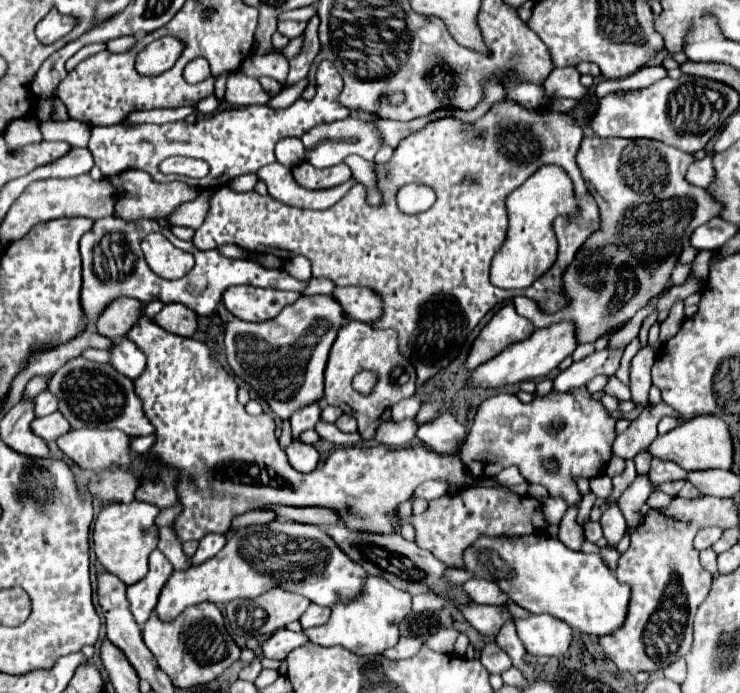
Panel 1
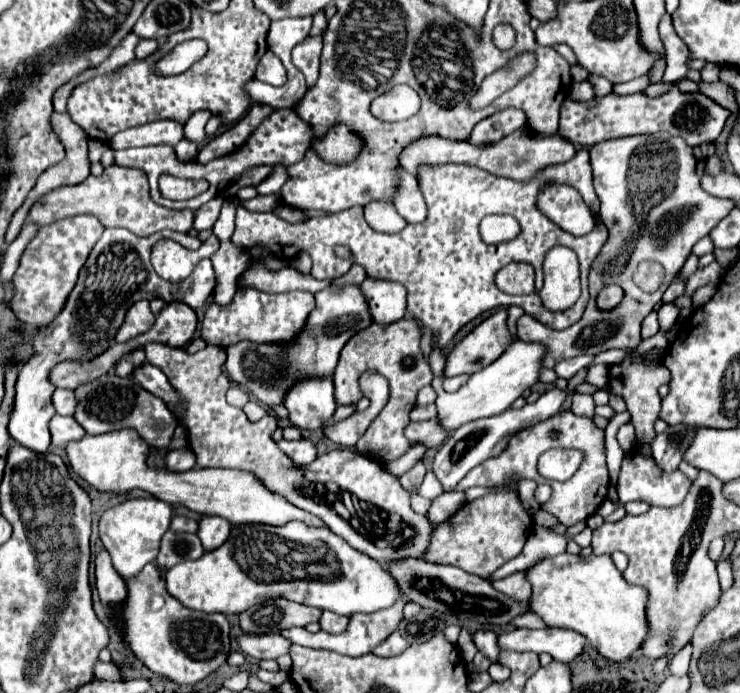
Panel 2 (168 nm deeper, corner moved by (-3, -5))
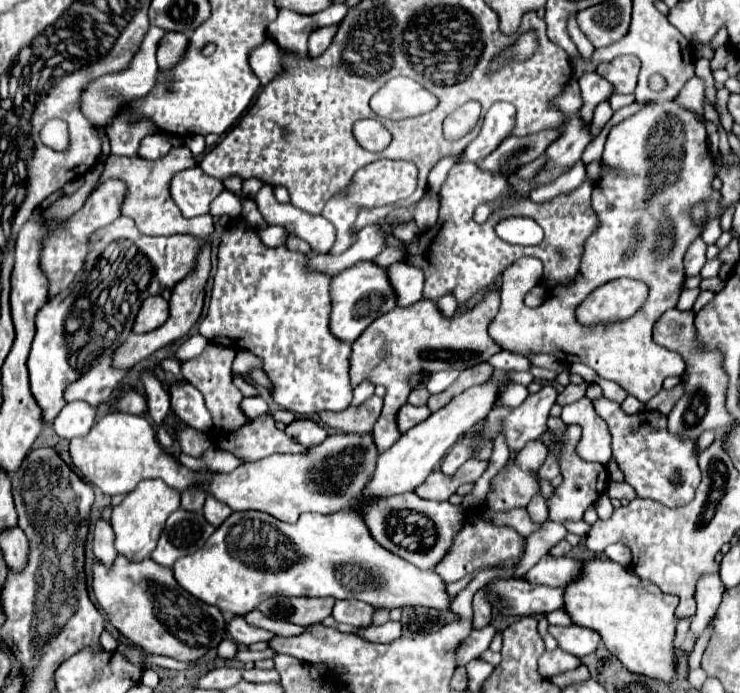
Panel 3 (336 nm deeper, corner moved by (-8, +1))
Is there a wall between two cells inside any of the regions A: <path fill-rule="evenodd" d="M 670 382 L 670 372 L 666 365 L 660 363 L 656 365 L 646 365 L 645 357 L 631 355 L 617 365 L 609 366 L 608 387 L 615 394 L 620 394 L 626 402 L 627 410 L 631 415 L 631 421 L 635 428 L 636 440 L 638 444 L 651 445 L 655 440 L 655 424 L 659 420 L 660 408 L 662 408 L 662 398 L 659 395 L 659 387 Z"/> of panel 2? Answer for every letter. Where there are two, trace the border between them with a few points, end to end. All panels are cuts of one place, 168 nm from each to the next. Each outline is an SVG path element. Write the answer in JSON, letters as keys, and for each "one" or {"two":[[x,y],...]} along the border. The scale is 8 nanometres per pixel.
{"A":"one"}

